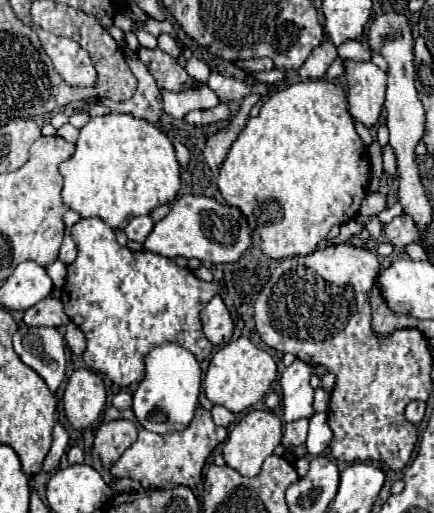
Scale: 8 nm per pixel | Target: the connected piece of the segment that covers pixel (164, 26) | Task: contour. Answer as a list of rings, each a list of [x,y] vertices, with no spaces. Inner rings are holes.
[[[147,18],[143,26],[145,26],[145,30],[147,30],[149,34],[153,34],[153,36],[159,36],[159,34],[171,34],[173,38],[177,38],[179,46],[185,46],[185,42],[179,38],[177,30],[173,28],[173,24],[171,24],[169,20],[155,20],[155,18]]]

